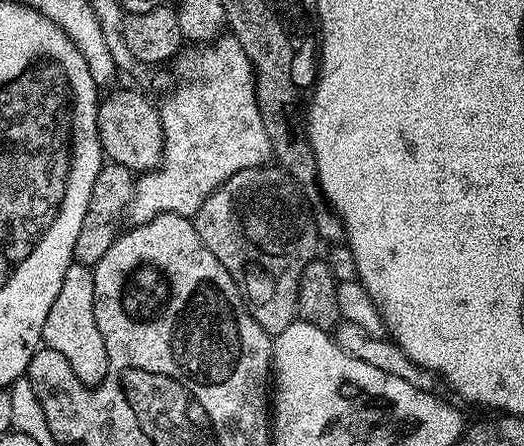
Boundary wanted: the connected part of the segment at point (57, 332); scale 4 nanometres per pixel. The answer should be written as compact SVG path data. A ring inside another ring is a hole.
M73 262L66 274L62 274L62 290L58 290L58 298L54 298L50 314L46 314L44 327L48 331L42 337L43 343L58 350L58 354L70 362L74 374L83 384L102 383L108 373L108 355L102 330L98 330L98 322L94 322L94 274L89 265Z

